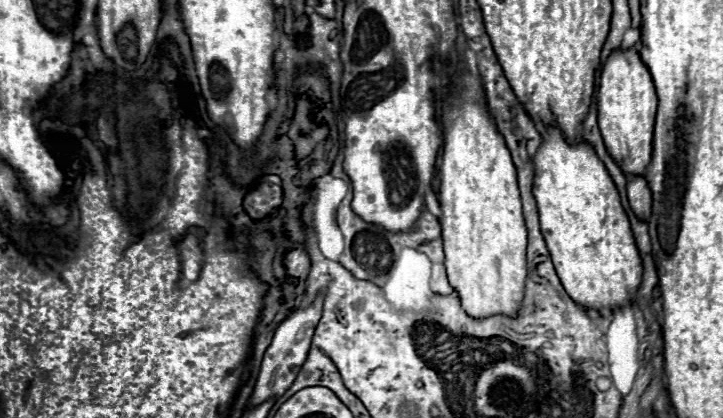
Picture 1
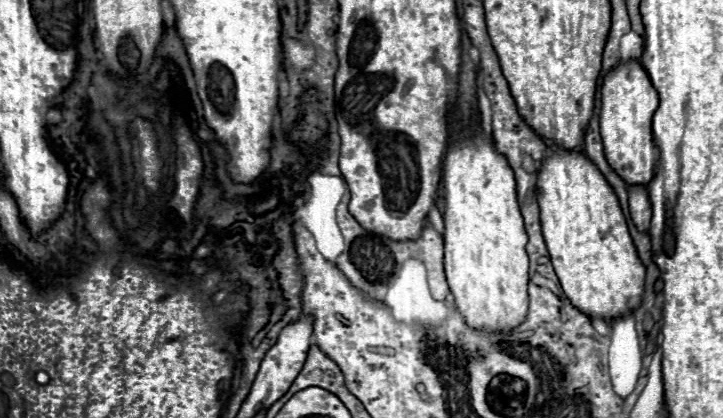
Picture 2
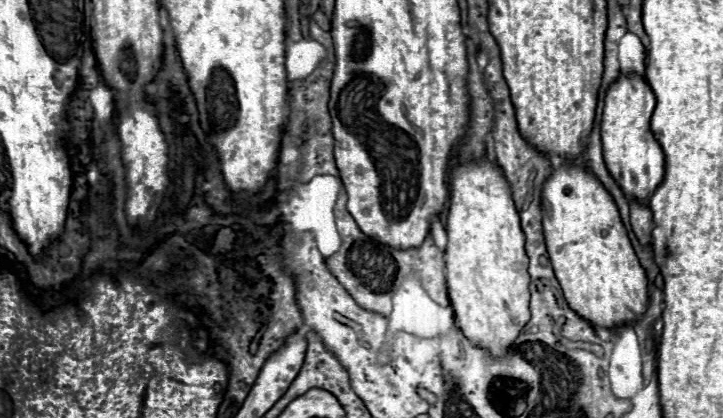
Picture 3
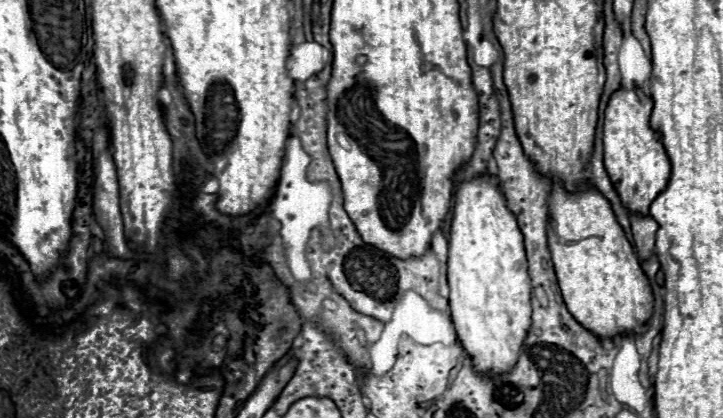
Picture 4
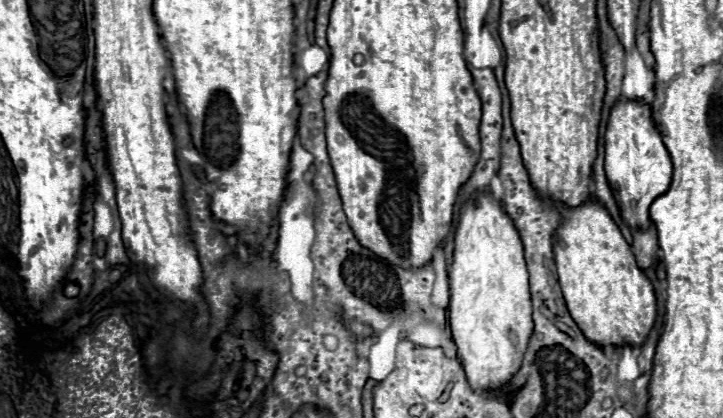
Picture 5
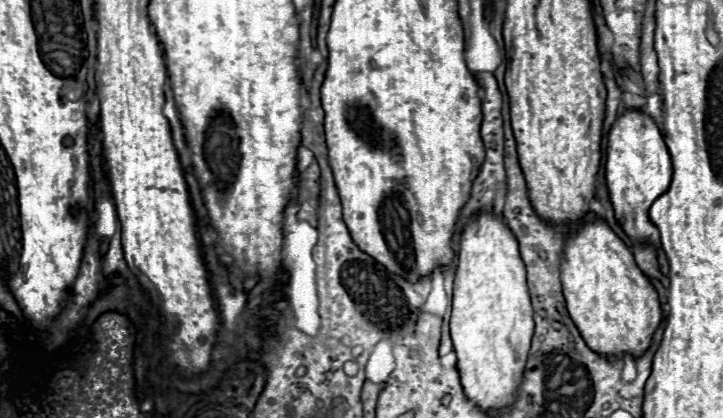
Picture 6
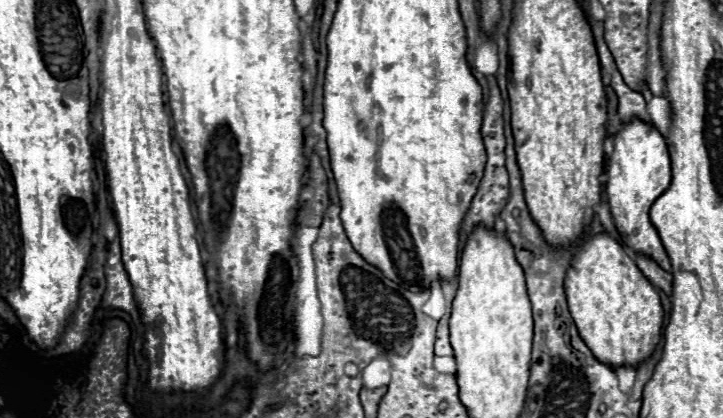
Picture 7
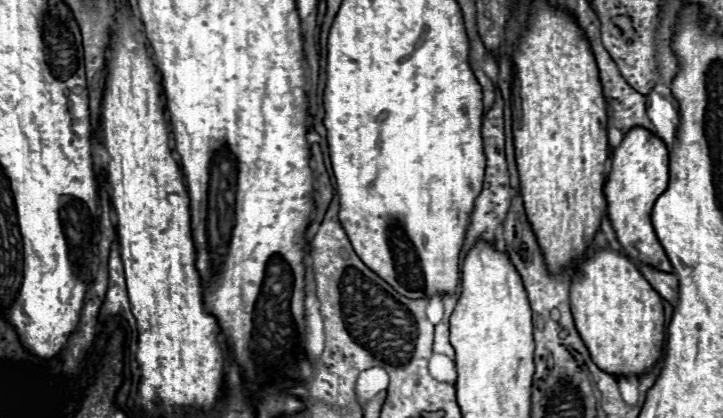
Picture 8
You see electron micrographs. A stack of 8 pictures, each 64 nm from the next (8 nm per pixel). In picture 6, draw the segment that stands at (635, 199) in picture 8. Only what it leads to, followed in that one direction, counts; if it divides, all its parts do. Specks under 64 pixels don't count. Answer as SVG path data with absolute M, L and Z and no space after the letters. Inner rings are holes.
M620 108L618 116L608 132L608 150L606 150L606 184L608 184L608 192L610 192L610 200L614 206L614 214L616 220L620 222L620 226L624 228L624 232L634 240L634 242L652 242L658 248L658 262L660 262L660 270L662 274L668 272L668 260L660 248L660 236L658 236L658 228L650 222L648 216L648 208L652 206L652 202L656 200L656 196L662 196L668 190L668 184L672 180L672 162L670 162L670 154L668 148L662 140L660 128L656 126L656 122L644 112L644 110L632 110L632 108Z

